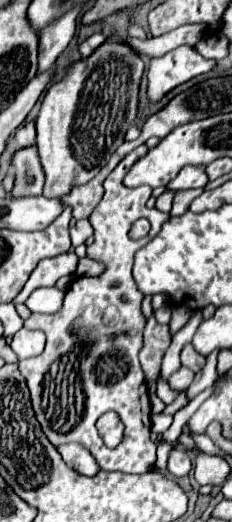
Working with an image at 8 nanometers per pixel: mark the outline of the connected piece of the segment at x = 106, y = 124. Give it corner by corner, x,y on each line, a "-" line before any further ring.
111,35
89,59
73,63
63,81
53,83
35,119
37,149
45,171
43,195
67,195
77,183
89,181
123,143
125,131
137,117
139,81
145,61

